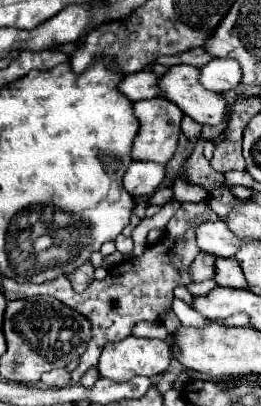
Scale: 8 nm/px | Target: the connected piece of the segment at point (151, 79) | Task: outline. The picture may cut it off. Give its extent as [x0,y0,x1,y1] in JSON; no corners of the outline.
[117,73,159,101]

